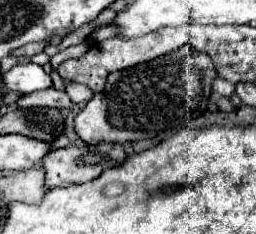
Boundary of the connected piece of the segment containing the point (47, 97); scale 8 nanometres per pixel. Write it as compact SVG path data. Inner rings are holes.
M49 88L49 90L41 90L41 92L35 92L35 94L27 94L23 98L17 100L17 106L21 108L35 108L35 106L49 106L49 108L69 108L69 110L79 110L77 104L71 102L71 98L67 96L65 90L55 90L55 88Z

